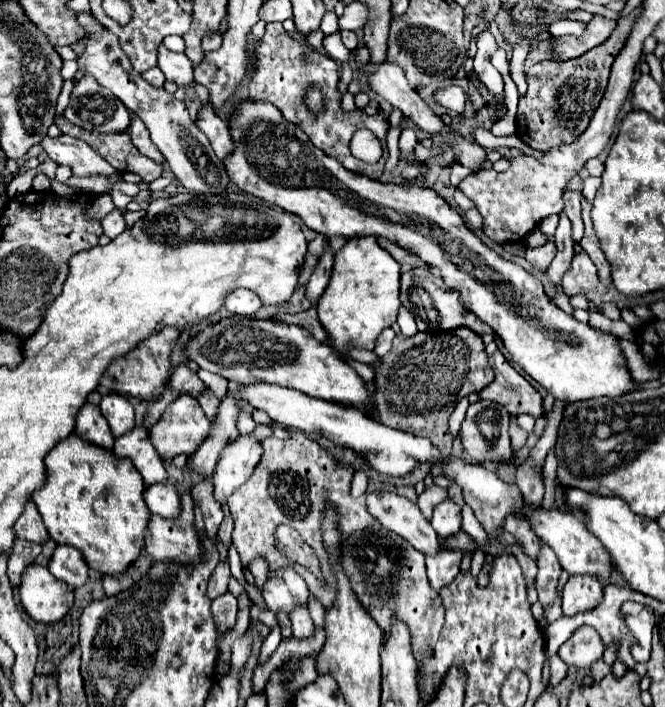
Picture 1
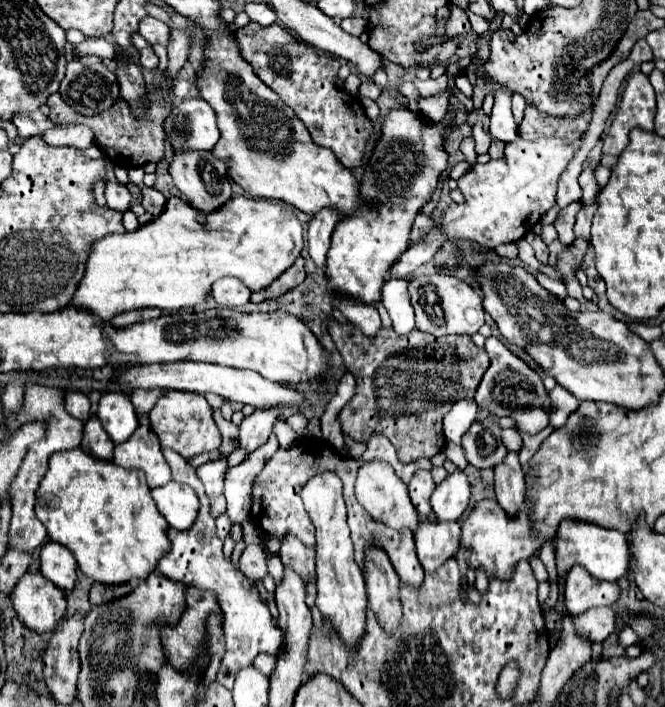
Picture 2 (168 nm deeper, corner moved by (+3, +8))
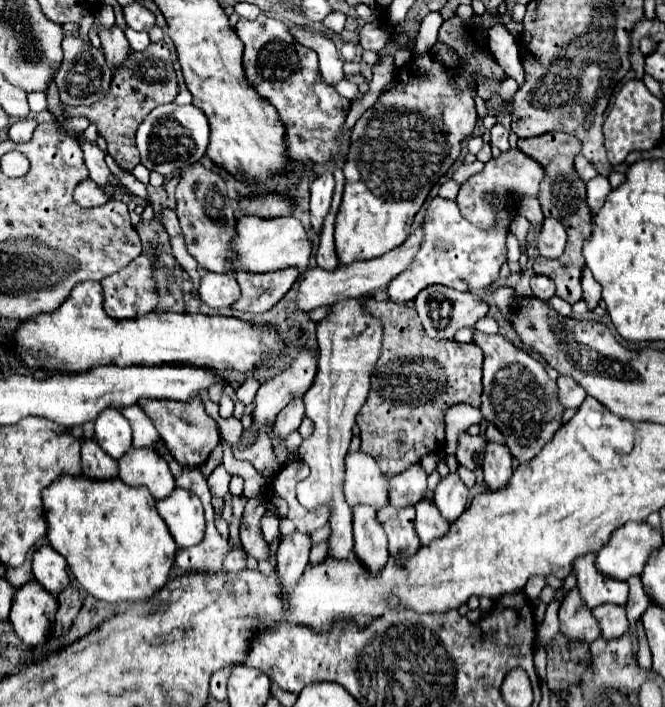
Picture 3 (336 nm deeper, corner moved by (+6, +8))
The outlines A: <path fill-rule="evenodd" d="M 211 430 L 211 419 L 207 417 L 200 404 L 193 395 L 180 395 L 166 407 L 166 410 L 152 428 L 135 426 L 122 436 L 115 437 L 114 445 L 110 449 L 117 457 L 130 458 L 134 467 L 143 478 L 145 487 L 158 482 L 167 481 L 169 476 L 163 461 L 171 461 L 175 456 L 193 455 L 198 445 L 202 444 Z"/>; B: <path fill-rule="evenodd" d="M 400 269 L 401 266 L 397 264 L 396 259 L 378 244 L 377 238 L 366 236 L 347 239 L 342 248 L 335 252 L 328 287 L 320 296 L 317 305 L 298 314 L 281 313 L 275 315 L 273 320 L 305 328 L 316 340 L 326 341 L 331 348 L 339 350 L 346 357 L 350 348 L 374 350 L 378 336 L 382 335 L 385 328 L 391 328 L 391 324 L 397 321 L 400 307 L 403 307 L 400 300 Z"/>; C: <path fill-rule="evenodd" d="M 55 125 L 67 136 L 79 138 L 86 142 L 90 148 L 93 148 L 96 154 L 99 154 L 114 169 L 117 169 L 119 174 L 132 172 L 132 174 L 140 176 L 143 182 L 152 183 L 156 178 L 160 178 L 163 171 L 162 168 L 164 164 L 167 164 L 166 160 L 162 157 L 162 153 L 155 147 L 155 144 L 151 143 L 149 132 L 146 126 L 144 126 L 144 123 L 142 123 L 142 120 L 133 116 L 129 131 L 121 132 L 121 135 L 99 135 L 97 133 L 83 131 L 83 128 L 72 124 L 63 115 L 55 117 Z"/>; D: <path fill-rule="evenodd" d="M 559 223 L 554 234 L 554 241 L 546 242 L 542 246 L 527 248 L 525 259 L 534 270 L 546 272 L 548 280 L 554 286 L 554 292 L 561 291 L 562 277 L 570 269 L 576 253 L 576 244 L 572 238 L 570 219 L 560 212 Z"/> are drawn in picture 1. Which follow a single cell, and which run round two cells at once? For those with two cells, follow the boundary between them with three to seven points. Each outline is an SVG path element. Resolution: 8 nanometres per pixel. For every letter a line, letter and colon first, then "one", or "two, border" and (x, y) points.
A: two, border (149, 430), (149, 440), (163, 460)
B: two, border (316, 307), (317, 319), (323, 328), (326, 340)
C: two, border (129, 131), (128, 135), (131, 143), (147, 158), (162, 166)
D: two, border (552, 241), (555, 243), (556, 252), (546, 271)

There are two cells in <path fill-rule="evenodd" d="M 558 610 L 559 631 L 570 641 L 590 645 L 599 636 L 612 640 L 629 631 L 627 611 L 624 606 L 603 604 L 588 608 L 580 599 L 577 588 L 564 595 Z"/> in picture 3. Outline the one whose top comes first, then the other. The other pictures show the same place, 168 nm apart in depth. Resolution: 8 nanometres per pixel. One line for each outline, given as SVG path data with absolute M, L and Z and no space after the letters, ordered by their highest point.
M573 588L564 595L558 610L559 631L570 641L580 641L590 645L593 640L601 636L597 620L580 599L577 588Z
M603 604L591 609L592 616L597 620L601 630L602 639L612 640L629 631L627 611L624 606L617 604Z

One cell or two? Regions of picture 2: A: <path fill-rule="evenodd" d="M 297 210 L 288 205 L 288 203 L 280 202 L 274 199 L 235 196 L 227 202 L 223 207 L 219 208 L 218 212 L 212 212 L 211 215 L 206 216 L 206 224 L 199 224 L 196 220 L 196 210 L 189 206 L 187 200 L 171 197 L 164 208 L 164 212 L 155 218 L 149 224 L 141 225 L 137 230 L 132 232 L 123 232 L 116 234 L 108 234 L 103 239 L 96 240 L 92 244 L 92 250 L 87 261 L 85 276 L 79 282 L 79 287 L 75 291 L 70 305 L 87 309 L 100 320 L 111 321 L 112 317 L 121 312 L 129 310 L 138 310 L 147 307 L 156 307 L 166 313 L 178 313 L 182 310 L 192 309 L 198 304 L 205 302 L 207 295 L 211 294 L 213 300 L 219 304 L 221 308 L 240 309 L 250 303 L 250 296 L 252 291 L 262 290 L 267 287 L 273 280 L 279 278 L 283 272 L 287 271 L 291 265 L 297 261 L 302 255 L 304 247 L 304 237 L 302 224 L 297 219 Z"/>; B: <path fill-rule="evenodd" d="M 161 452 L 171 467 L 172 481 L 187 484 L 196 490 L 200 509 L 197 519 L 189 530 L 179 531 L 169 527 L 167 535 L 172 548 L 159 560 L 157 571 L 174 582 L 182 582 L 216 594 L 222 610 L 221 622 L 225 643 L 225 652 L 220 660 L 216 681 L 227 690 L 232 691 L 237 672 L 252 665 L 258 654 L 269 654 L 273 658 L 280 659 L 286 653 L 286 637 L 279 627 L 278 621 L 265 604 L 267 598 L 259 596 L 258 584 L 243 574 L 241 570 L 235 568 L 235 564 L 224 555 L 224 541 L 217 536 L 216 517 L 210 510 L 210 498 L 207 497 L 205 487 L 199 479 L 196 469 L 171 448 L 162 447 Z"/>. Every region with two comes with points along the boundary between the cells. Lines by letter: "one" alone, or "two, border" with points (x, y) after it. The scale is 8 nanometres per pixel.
A: two, border (252, 290), (240, 279), (225, 276), (218, 279), (210, 287), (210, 293)
B: one

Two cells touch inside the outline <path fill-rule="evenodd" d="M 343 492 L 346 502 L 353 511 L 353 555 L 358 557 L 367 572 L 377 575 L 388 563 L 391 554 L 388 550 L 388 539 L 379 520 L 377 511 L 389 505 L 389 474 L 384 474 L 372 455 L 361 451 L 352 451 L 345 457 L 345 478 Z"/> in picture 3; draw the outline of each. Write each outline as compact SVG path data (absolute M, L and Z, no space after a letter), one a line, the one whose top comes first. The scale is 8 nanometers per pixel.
M352 451L345 457L343 492L350 507L367 505L381 511L381 508L389 505L389 474L384 474L372 455L361 451Z
M367 505L352 507L353 511L353 555L358 557L367 572L377 575L388 563L391 554L388 539L379 520L377 508Z

